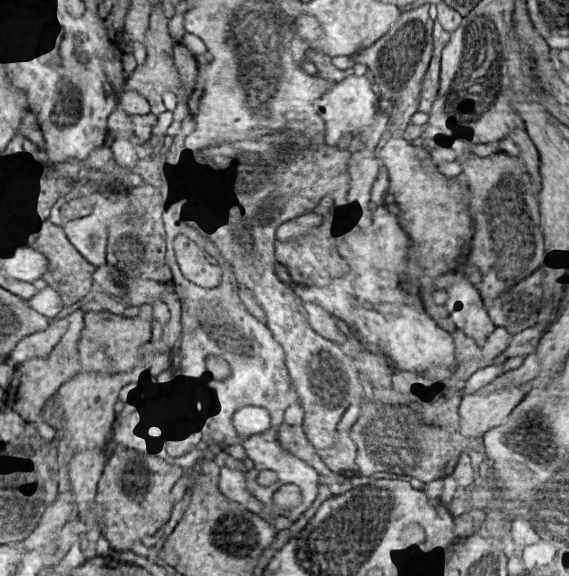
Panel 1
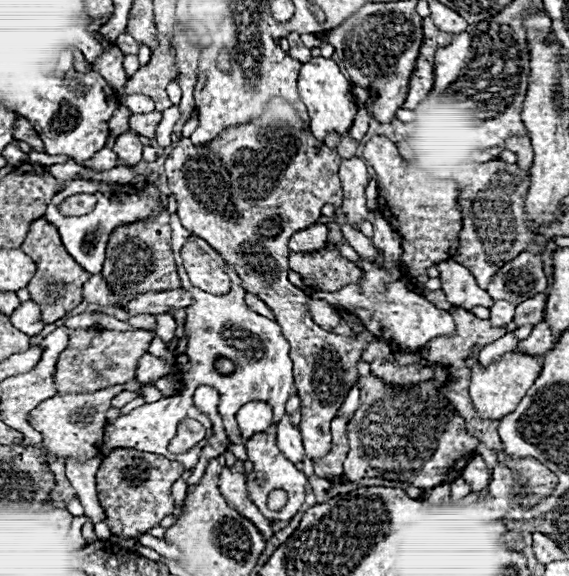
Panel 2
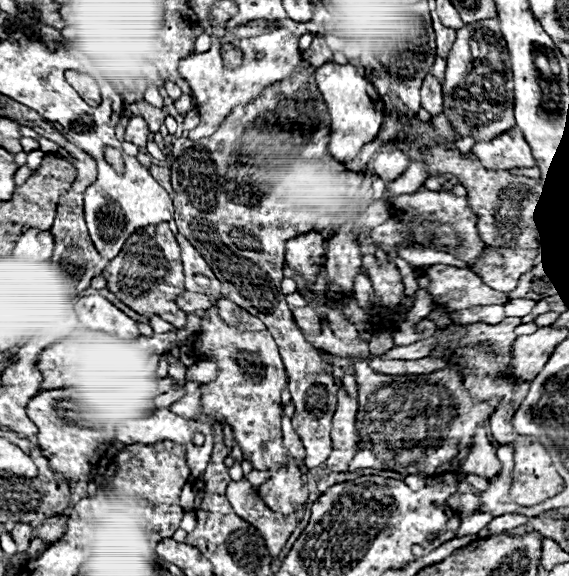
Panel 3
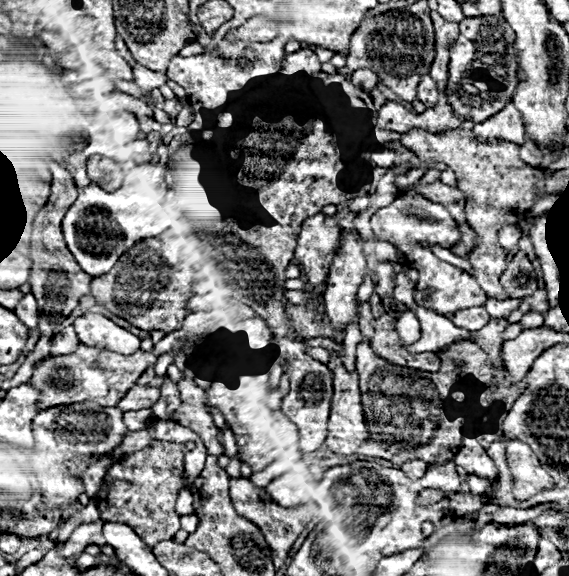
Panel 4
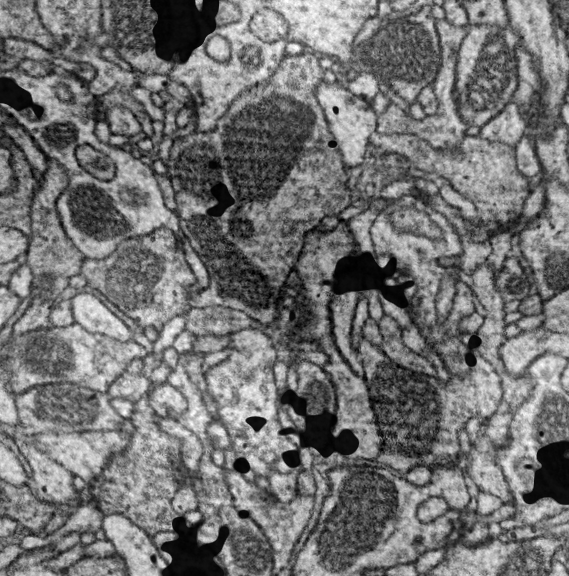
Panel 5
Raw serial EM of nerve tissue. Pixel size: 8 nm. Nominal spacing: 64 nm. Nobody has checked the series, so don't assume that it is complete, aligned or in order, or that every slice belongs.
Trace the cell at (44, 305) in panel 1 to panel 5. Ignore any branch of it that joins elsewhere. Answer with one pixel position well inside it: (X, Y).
(21, 282)

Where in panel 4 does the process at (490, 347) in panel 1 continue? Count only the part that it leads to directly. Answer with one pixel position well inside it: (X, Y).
(498, 309)

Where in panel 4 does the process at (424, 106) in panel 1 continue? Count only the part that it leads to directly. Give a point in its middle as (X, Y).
(428, 93)

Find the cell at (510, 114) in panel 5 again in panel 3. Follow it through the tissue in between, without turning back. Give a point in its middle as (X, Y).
(512, 150)

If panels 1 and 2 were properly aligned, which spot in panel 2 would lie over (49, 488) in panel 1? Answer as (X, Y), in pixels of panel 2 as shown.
(46, 476)

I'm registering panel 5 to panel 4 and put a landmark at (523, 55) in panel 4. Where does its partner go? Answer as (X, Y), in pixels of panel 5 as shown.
(527, 60)

